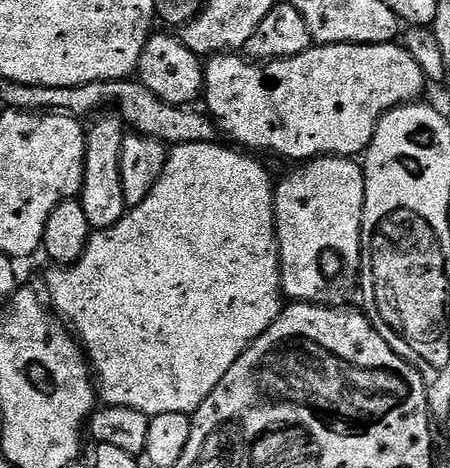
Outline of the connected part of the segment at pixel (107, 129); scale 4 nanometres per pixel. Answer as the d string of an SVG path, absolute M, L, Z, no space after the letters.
M119 116L97 118L92 127L89 126L85 139L87 141L87 153L84 158L84 179L80 200L83 212L94 231L104 231L113 227L127 214L125 198L122 197L121 185L121 141L124 139L126 129L123 120Z

